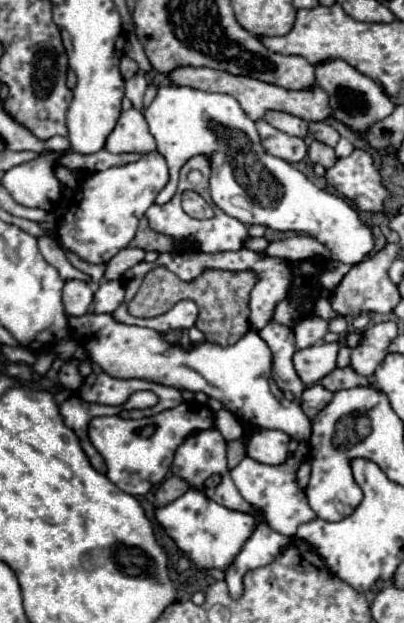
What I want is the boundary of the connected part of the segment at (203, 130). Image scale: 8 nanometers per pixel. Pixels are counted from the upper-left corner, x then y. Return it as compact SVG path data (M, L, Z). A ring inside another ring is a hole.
M168 85L158 89L158 95L144 111L144 117L156 139L156 151L166 157L170 169L170 181L156 197L158 205L172 199L180 165L194 155L210 155L212 201L226 215L244 225L264 225L284 233L308 233L330 249L332 259L346 265L356 265L370 255L374 247L372 229L362 223L358 211L331 192L304 187L304 181L308 179L298 173L296 167L268 155L260 145L254 121L240 109L232 95Z

